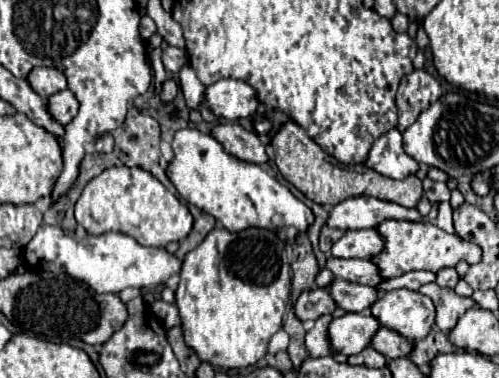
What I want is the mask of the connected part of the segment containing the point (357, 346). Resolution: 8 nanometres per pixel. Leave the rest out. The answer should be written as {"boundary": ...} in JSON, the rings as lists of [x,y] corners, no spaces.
{"boundary":[[[347,312],[341,318],[335,318],[329,324],[329,344],[331,352],[353,356],[359,354],[365,346],[369,346],[371,336],[377,332],[379,322],[373,316],[361,316],[355,312]]]}

